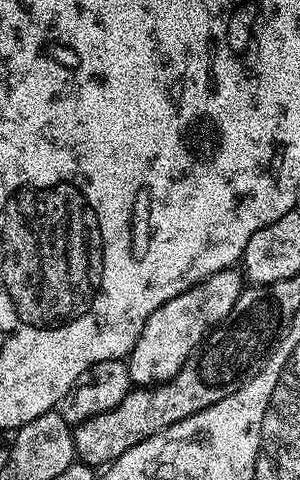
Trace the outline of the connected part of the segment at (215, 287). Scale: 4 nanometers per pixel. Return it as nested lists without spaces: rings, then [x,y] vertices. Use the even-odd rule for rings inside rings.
[[[229,268],[214,272],[206,280],[194,284],[194,288],[174,296],[174,300],[166,300],[166,304],[146,320],[146,328],[142,328],[138,344],[134,344],[128,353],[126,361],[133,387],[160,386],[178,376],[182,364],[186,364],[204,337],[223,322],[245,288],[241,271]]]

